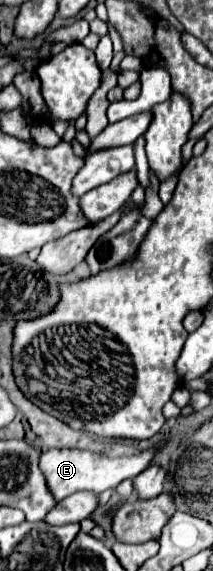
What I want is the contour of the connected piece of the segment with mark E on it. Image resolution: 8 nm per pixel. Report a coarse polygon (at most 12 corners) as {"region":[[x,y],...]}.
{"region":[[49,449],[39,467],[55,501],[137,477],[153,451],[109,459]]}

